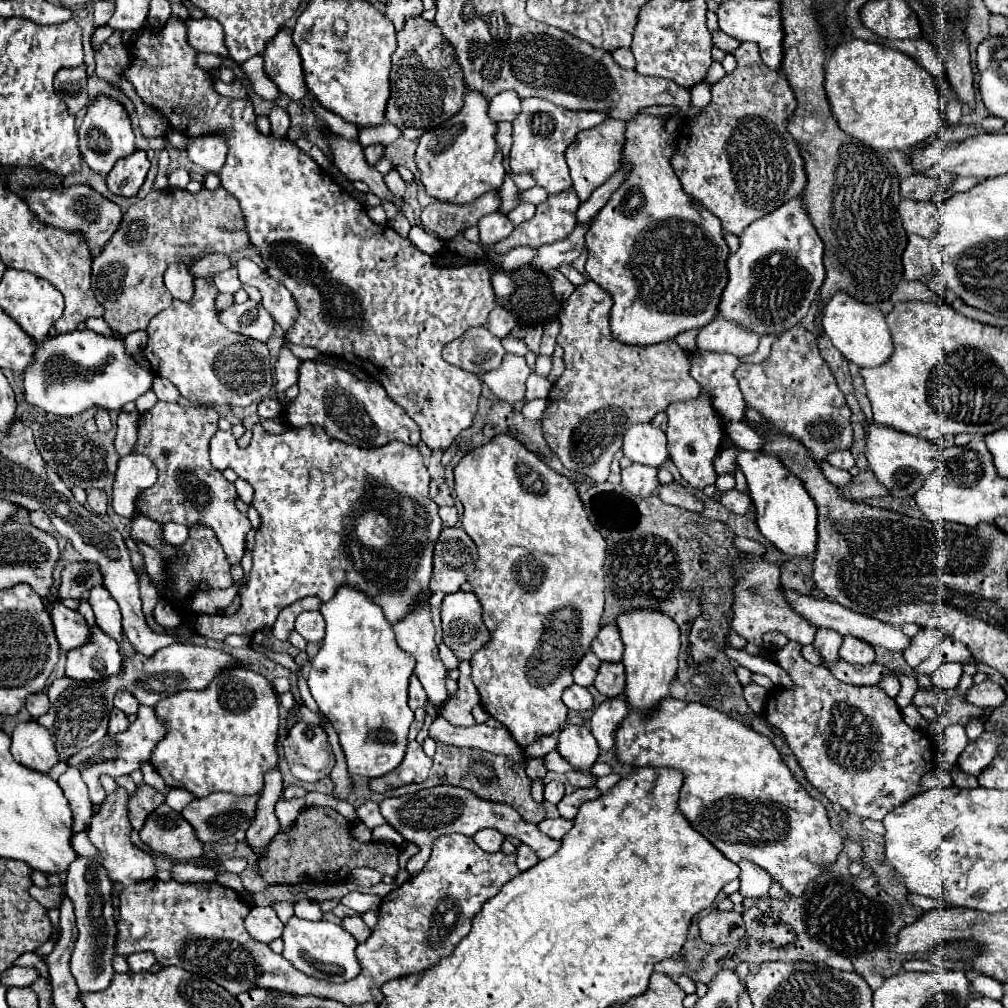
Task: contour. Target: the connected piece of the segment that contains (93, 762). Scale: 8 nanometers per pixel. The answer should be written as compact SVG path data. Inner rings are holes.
M140 705L138 719L126 731L122 731L122 733L118 733L114 737L110 737L110 735L102 737L102 741L90 745L88 749L84 749L78 755L72 755L68 759L68 763L80 769L82 779L88 785L90 801L94 805L98 805L98 803L104 801L104 795L106 795L106 791L100 785L100 775L106 773L106 775L118 777L118 775L130 775L132 771L140 769L142 763L150 761L150 755L154 751L154 745L158 745L158 741L162 741L164 735L166 735L166 723L164 721L158 721L158 717L154 713L154 707Z

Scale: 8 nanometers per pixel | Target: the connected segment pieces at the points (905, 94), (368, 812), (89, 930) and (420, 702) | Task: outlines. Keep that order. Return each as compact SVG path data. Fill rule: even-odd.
M852 39L834 47L824 65L824 91L838 127L850 137L880 149L914 147L942 127L934 77L912 57L880 43Z
M374 801L364 803L356 813L358 813L358 819L360 819L364 825L368 825L370 829L374 829L374 827L378 827L378 825L388 823L388 821L382 817L382 813L380 813L378 803L374 803Z
M76 833L72 839L72 845L78 853L76 861L68 869L68 879L64 893L72 899L74 911L76 911L76 927L78 927L78 939L72 949L72 975L78 983L80 993L92 993L102 991L110 985L114 977L114 945L116 945L116 923L112 917L112 885L108 879L108 873L102 865L102 857L98 857L98 851L88 841L88 833Z
M410 677L410 689L408 689L408 705L410 709L418 709L426 705L426 691L422 689L422 683L418 681L418 677Z

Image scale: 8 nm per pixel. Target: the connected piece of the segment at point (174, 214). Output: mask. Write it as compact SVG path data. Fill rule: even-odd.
M222 187L216 191L202 189L200 193L192 195L182 189L164 189L164 191L150 191L142 201L132 205L122 221L114 237L104 245L104 249L92 261L92 291L98 303L104 307L104 321L110 325L112 331L118 335L128 335L138 329L146 329L146 321L150 321L158 311L166 309L172 301L168 293L162 273L168 269L170 263L184 263L188 259L200 259L210 253L232 253L244 247L250 247L250 237L246 233L246 223L242 217L242 209L238 201Z

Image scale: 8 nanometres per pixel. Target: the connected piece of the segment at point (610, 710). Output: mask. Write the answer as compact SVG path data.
M624 695L620 697L612 697L606 699L592 715L590 719L590 727L592 727L592 735L598 741L598 747L604 751L610 751L614 747L614 733L620 727L622 719L628 715L628 703L624 699Z

